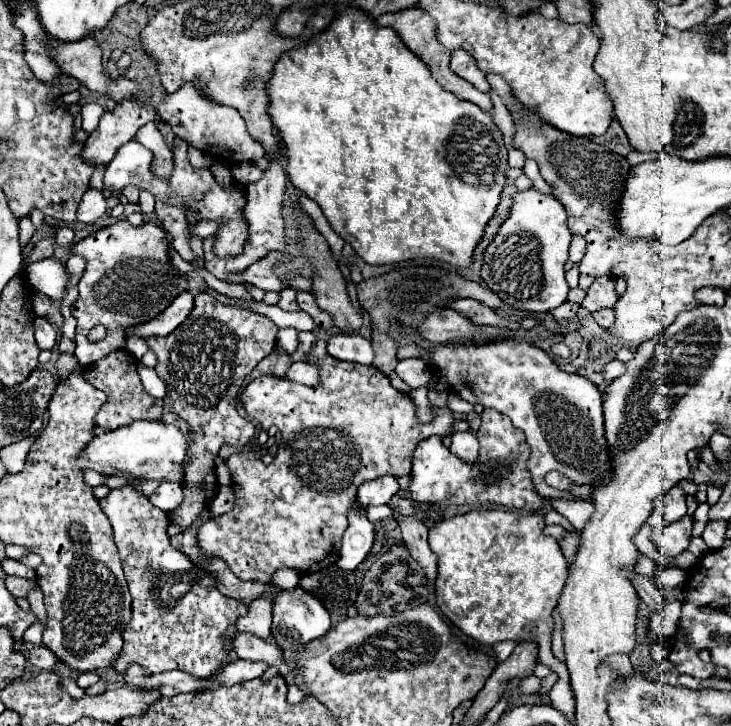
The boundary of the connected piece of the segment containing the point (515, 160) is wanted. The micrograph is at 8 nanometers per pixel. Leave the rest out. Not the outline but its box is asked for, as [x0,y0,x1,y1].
[508,148,526,168]

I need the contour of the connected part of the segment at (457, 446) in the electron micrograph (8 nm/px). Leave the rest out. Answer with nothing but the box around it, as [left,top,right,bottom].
[450,431,479,461]

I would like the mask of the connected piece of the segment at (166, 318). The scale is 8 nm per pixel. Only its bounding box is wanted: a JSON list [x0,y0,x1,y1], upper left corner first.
[126,291,194,337]

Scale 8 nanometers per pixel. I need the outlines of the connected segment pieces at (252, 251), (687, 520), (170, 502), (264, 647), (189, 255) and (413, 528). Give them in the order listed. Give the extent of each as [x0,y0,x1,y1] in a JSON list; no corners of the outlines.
[[204,163,290,281],[654,515,692,557],[150,483,182,511],[234,633,296,685],[154,199,196,261],[392,507,436,579]]

